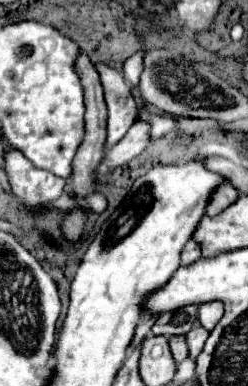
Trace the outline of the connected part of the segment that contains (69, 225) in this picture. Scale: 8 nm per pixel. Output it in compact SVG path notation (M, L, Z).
M75 208L69 212L69 216L63 222L63 232L67 234L69 240L79 240L85 224L85 212L81 208Z

